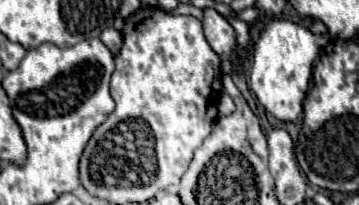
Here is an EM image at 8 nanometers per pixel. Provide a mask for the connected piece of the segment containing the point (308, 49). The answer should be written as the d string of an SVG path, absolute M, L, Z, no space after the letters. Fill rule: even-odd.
M272 19L264 25L260 37L252 47L252 67L250 67L250 89L256 99L280 121L296 121L302 117L302 101L306 97L312 63L320 49L328 43L328 37L316 37L306 27L296 25L288 19Z

